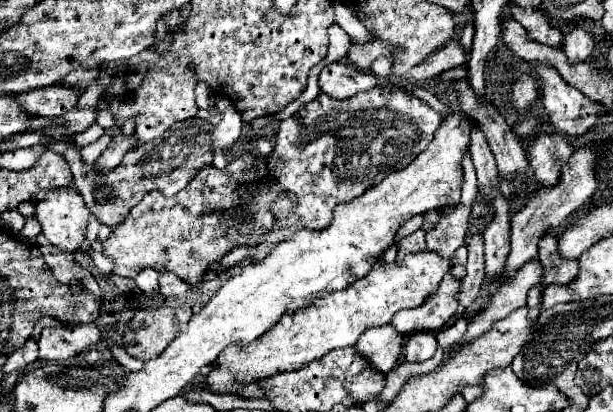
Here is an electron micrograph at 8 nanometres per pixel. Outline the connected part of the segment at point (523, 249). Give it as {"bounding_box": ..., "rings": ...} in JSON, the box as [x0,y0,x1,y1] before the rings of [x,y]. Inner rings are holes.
{"bounding_box":[495,147,597,287],"rings":[[[583,147],[577,153],[571,155],[571,159],[561,167],[559,183],[553,187],[541,187],[535,197],[531,197],[513,217],[511,217],[511,253],[507,257],[507,273],[495,281],[495,287],[503,285],[507,279],[511,279],[519,267],[531,259],[537,257],[539,239],[547,235],[551,229],[559,227],[575,209],[579,209],[583,203],[591,199],[591,195],[597,189],[597,177],[595,177],[595,165],[597,165],[597,151],[593,147]]]}

